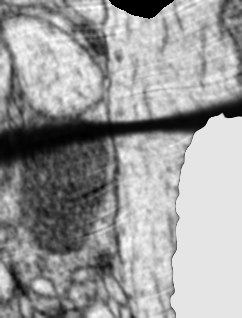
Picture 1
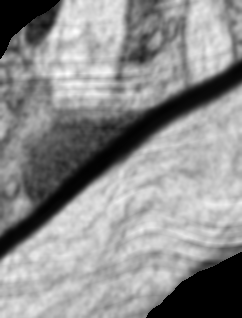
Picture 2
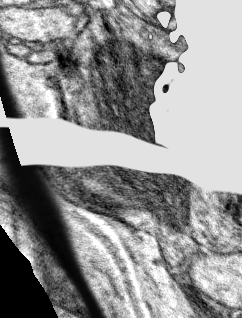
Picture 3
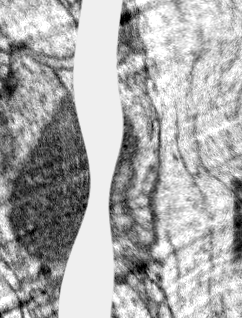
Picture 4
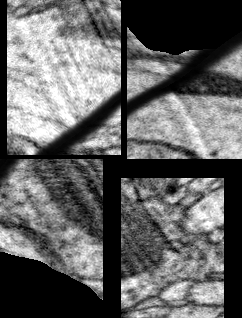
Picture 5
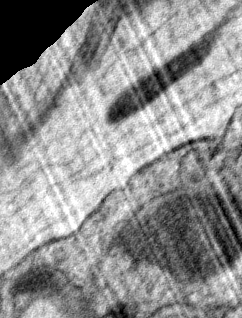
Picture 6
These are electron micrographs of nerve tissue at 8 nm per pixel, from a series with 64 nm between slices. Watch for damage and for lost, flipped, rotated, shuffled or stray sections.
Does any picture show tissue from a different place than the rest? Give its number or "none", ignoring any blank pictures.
none

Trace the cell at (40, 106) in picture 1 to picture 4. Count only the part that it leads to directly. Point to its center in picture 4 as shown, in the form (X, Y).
(25, 15)

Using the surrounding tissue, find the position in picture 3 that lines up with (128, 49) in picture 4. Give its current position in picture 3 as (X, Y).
(188, 274)

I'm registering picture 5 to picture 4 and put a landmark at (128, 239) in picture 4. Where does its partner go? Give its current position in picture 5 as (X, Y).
(154, 188)

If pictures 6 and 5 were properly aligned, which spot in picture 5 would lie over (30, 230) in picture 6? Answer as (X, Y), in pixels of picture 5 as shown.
(34, 118)

